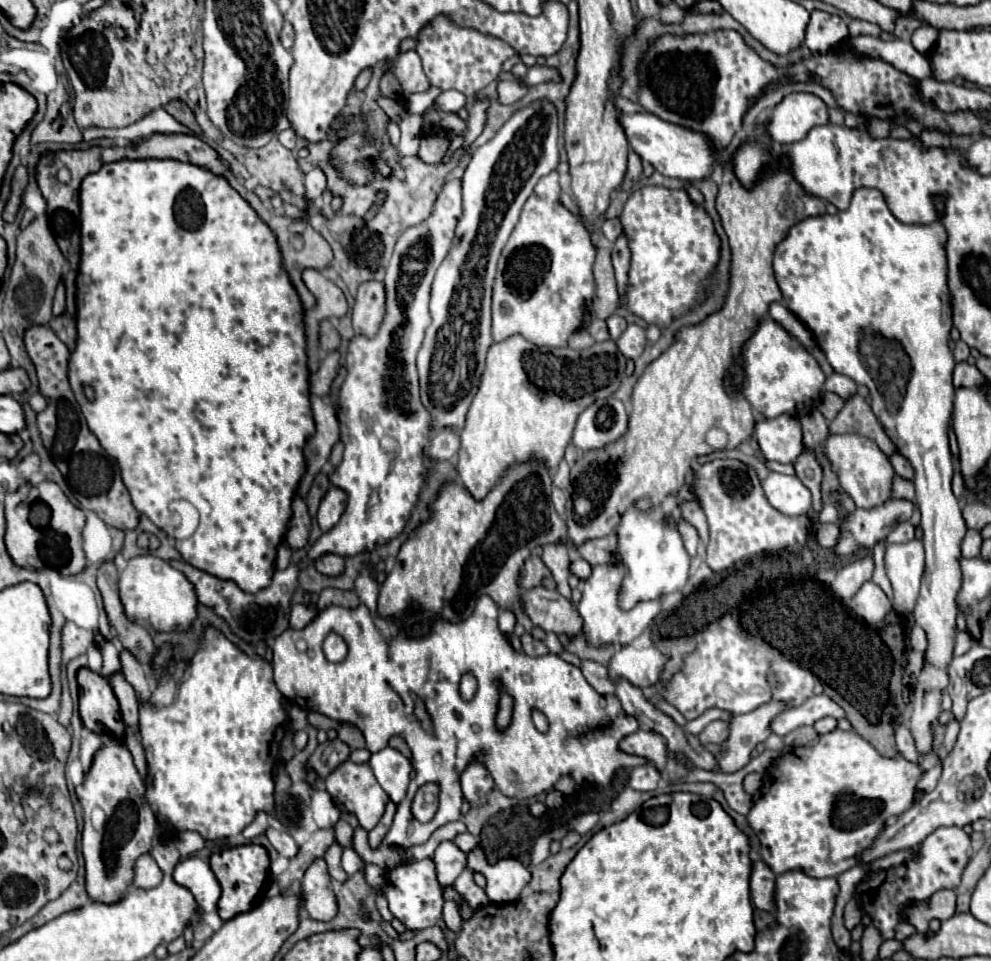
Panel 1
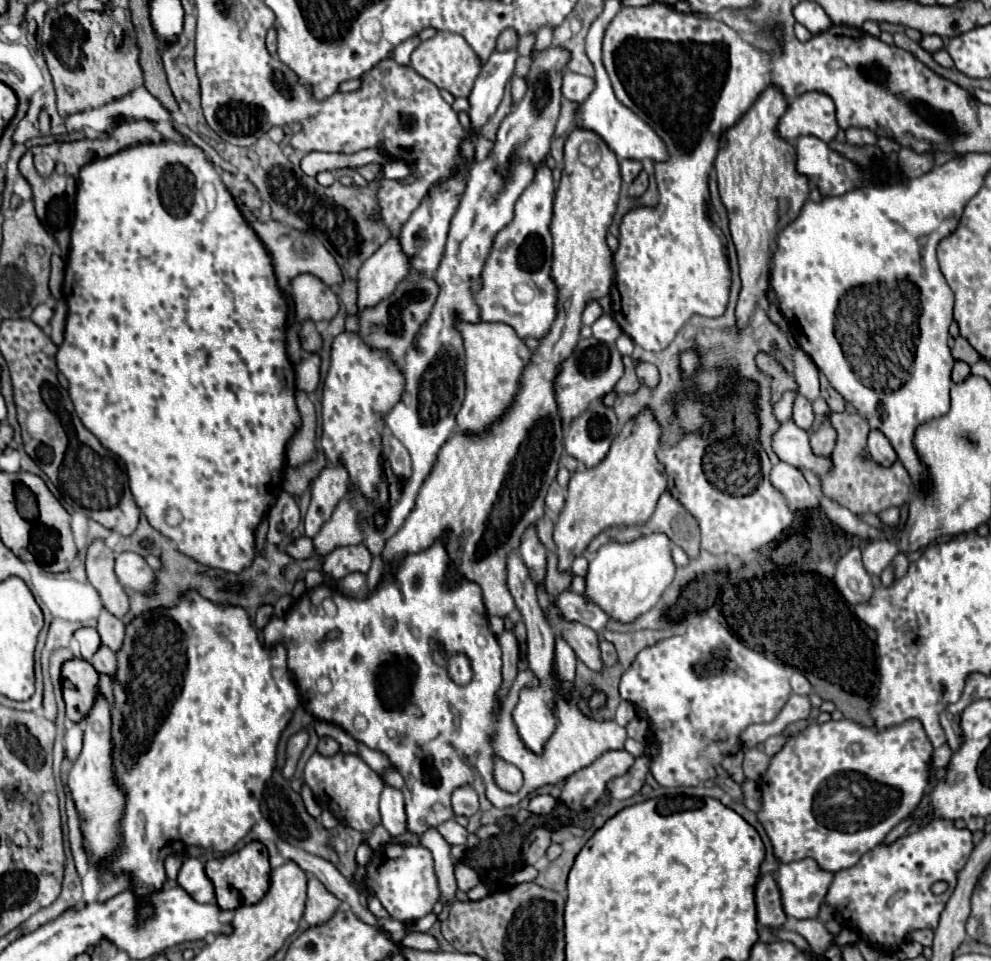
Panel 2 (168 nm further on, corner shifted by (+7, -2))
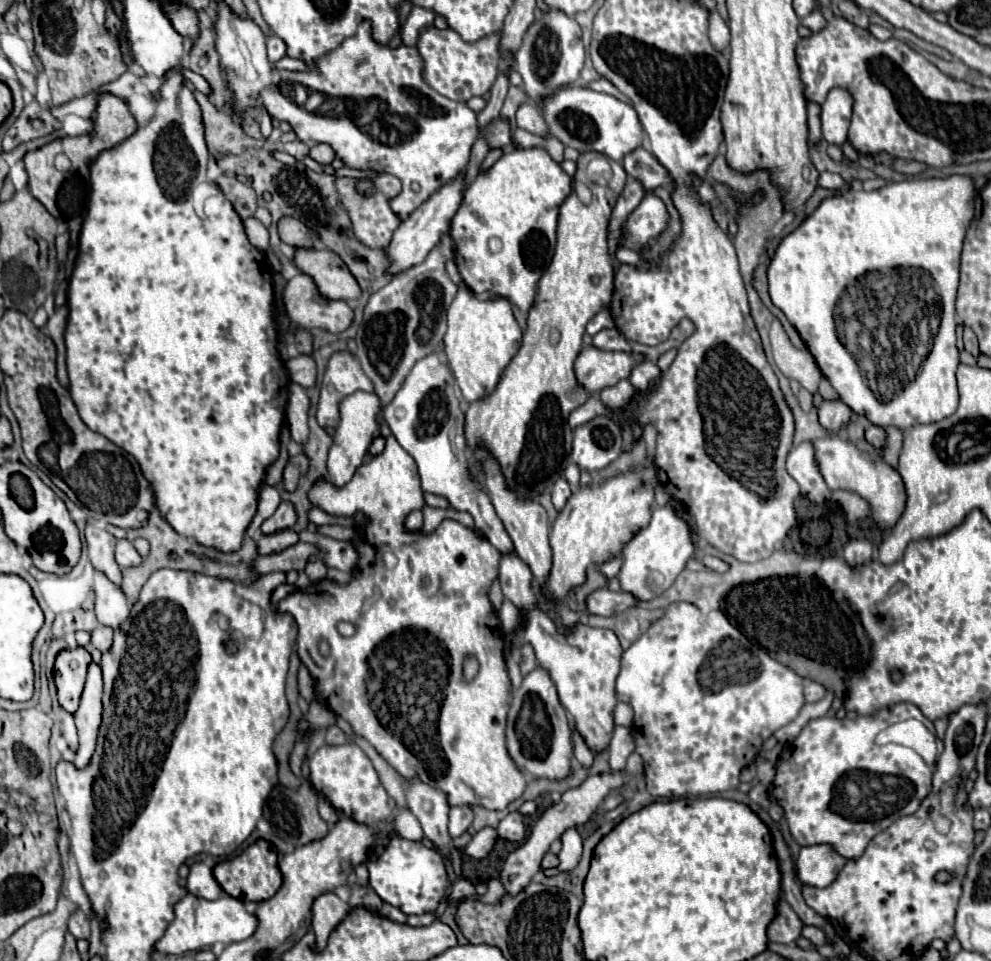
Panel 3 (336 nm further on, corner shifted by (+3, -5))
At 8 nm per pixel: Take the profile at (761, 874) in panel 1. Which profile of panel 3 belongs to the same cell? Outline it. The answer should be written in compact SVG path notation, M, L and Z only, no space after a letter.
M778 900L776 906L776 916L768 926L768 940L780 942L780 944L790 944L800 938L804 924L796 916L796 912L786 904L786 900Z

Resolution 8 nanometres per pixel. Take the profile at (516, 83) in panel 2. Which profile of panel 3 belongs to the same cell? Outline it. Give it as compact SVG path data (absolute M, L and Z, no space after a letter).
M528 100L522 102L516 110L516 126L534 134L546 134L546 122L542 118L542 112Z

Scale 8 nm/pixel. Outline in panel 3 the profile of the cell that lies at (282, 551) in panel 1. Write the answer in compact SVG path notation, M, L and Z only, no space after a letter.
M262 484L260 496L258 496L258 512L256 512L256 516L254 516L254 520L252 520L250 528L248 528L248 536L254 536L260 530L262 522L276 512L278 504L280 504L278 490L272 488L272 486L268 486L268 484Z

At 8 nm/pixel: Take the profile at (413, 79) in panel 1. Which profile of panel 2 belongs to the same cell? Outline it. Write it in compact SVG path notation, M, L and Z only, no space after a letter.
M414 35L414 37L406 39L406 41L402 41L402 43L394 49L394 59L396 59L398 63L408 65L408 63L410 63L410 55L412 55L412 51L414 51L420 43L422 43L422 41L420 41L418 35Z

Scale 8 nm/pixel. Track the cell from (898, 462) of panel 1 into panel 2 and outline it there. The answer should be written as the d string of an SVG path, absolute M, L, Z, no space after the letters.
M872 429L868 435L868 451L876 463L894 463L896 461L894 447L890 445L888 437L878 429Z

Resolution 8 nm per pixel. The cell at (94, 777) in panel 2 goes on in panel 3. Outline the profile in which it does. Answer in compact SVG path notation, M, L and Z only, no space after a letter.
M92 662L88 668L88 678L82 692L80 708L74 714L78 736L80 736L80 748L74 760L74 766L78 770L88 766L88 762L92 760L92 750L96 748L96 734L102 722L102 688L104 682L100 674L100 666Z

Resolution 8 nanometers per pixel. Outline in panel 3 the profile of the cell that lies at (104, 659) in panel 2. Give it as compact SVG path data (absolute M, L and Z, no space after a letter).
M98 626L92 634L92 644L96 650L100 652L108 652L112 648L112 628L106 626Z

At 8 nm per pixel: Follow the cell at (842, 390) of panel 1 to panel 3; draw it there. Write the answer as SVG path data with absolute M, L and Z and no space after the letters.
M778 320L772 322L770 328L770 344L772 344L772 354L774 362L780 368L780 372L786 378L792 378L800 382L802 388L806 388L810 394L816 394L818 384L820 384L820 368L816 366L812 354L806 348L796 348L788 340L782 324Z

